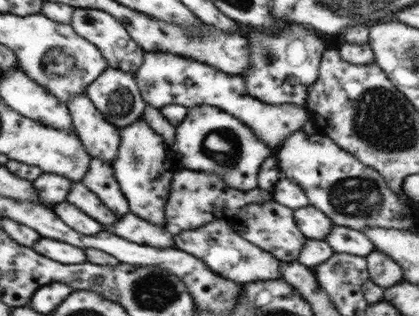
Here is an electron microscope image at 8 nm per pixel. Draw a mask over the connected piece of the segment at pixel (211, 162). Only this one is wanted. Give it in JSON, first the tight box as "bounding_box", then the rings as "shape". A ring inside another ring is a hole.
{"bounding_box":[166,105,272,191],"shape":[[[200,105],[188,108],[187,111],[186,118],[176,126],[172,146],[167,147],[166,157],[173,164],[174,169],[176,171],[189,170],[218,174],[232,189],[240,189],[240,191],[256,189],[258,169],[260,169],[264,160],[272,155],[272,151],[262,141],[258,140],[253,131],[244,123],[238,121],[236,117],[229,115],[229,113],[224,113],[218,107]],[[212,133],[220,135],[224,141],[236,143],[236,147],[238,147],[236,153],[214,153],[214,151],[206,149],[204,139]]]}

